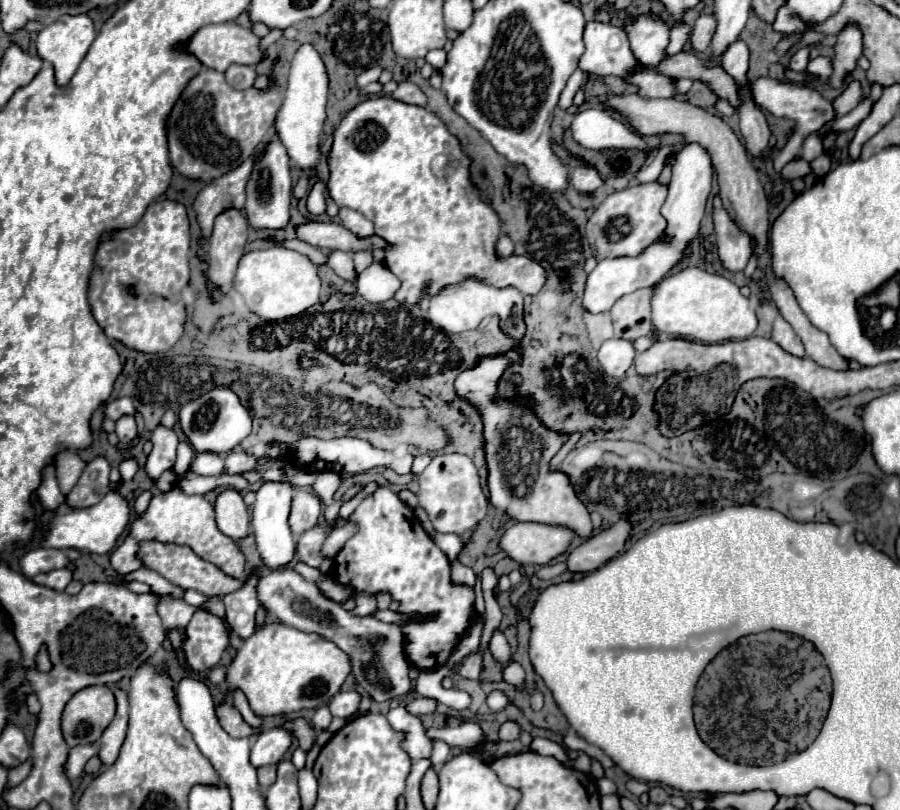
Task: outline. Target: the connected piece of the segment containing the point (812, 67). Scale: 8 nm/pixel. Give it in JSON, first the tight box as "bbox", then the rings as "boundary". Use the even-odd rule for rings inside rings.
{"bbox":[807,56,833,78],"boundary":[[[819,56],[819,58],[815,58],[815,60],[809,60],[809,64],[807,64],[807,72],[813,74],[813,76],[819,76],[819,78],[829,78],[831,72],[833,72],[831,58],[827,58],[827,56]]]}

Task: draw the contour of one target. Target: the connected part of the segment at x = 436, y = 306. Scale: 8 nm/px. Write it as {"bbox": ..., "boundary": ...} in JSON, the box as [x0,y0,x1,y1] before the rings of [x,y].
{"bbox":[429,280,525,338],"boundary":[[[467,280],[465,284],[457,284],[457,288],[445,288],[445,292],[439,292],[429,306],[429,320],[433,324],[477,324],[479,314],[487,316],[499,316],[501,328],[515,338],[525,336],[525,320],[523,320],[523,294],[509,286],[509,288],[493,288],[475,280]]]}

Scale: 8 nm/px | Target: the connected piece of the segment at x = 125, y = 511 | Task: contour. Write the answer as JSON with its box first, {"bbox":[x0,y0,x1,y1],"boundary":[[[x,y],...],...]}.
{"bbox":[43,492,131,554],"boundary":[[[109,492],[99,504],[81,508],[81,510],[71,510],[65,504],[59,508],[57,516],[51,516],[49,512],[43,514],[43,546],[45,548],[77,548],[81,552],[93,552],[93,554],[107,554],[115,548],[119,536],[127,530],[131,522],[131,508],[127,500],[117,492]]]}

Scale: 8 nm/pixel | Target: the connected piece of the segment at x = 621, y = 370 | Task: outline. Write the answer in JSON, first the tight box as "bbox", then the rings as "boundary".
{"bbox":[597,338,635,376],"boundary":[[[611,338],[611,340],[603,342],[597,358],[599,358],[599,362],[601,362],[601,366],[607,374],[623,376],[627,372],[627,368],[633,364],[633,358],[635,358],[633,342]]]}

